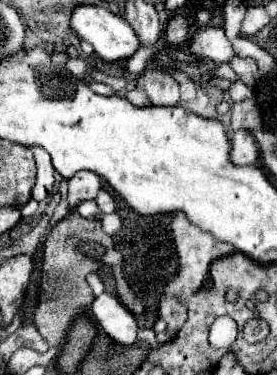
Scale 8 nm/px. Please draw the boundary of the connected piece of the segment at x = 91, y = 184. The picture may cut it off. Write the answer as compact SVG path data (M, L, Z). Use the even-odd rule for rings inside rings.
M78 172L68 180L68 202L70 210L76 208L80 200L92 200L96 198L98 190L102 188L102 180L98 174L92 172Z

